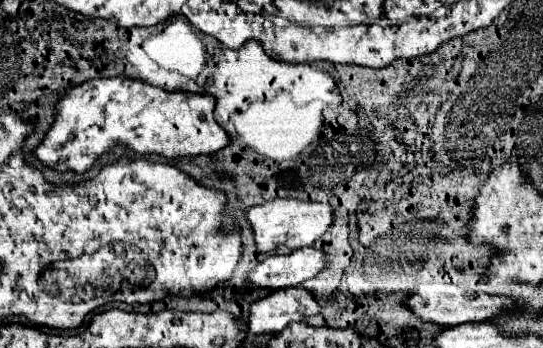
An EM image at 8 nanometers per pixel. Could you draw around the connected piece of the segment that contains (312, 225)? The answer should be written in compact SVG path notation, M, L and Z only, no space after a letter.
M273 199L249 209L247 219L251 223L255 247L259 253L273 253L279 247L299 249L317 241L333 223L333 207L329 203L307 203L299 199Z

